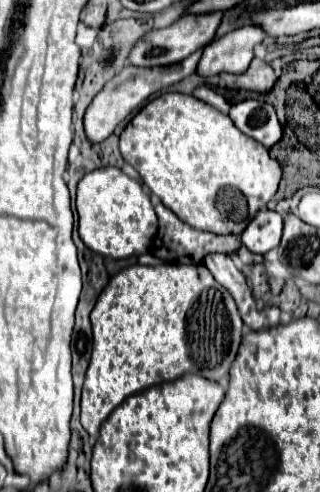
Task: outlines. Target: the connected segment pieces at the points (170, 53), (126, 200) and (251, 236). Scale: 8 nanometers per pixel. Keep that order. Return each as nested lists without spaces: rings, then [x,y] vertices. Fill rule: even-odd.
[[[209,12],[209,14],[183,14],[179,20],[175,20],[173,24],[165,26],[165,28],[155,28],[149,34],[141,36],[129,56],[127,62],[131,66],[139,66],[139,68],[153,68],[153,66],[169,66],[175,64],[183,58],[187,58],[189,54],[193,54],[195,50],[199,50],[201,46],[209,44],[213,40],[213,34],[221,22],[221,12]]]
[[[115,166],[99,168],[85,174],[77,186],[79,236],[93,252],[111,258],[129,258],[151,252],[151,242],[157,232],[157,216],[141,182],[129,178]]]
[[[261,210],[247,230],[241,234],[241,242],[255,254],[265,254],[279,246],[283,232],[283,216],[273,210]]]

